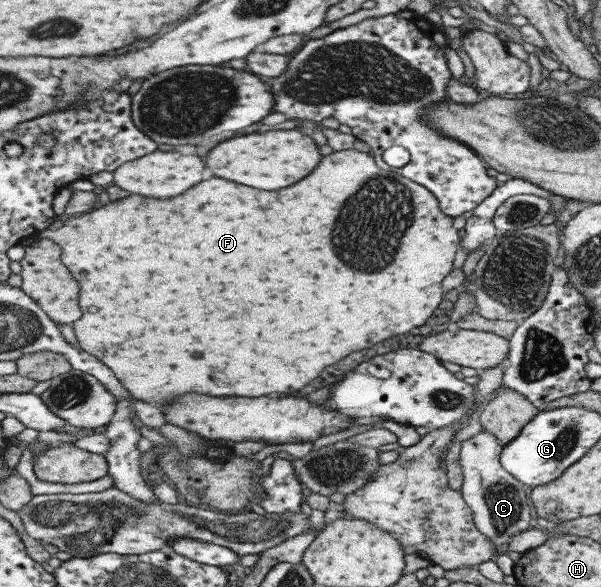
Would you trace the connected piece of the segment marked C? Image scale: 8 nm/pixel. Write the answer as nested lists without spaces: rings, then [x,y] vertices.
[[[488,430],[478,431],[459,446],[463,475],[463,486],[459,491],[471,509],[476,529],[492,543],[494,549],[533,526],[530,503],[524,493],[526,486],[502,469],[498,461],[500,450],[499,441]]]

